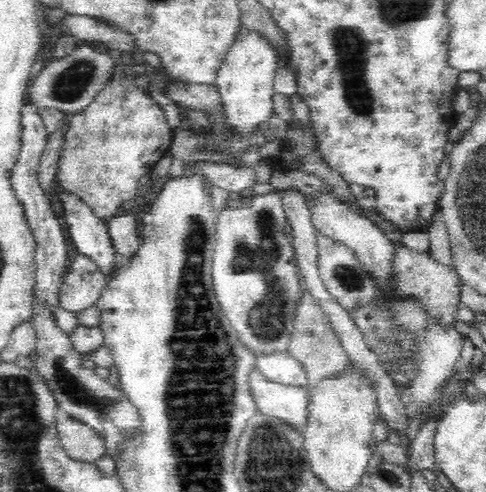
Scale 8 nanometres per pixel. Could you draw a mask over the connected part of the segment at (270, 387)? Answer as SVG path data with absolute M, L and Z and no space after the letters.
M257 365L251 368L249 387L256 410L288 421L302 429L306 422L307 387L290 386L267 379Z

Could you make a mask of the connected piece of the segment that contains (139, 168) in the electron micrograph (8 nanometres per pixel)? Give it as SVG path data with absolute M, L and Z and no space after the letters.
M132 64L114 65L112 76L106 86L86 108L71 115L69 124L57 162L55 181L66 191L76 193L86 201L99 219L113 217L124 202L136 196L140 184L138 178L150 173L155 163L168 152L173 140L172 126L168 124L164 110L147 91L141 68Z

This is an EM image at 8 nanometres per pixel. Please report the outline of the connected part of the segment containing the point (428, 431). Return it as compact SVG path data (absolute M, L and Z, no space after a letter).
M426 420L426 422L417 430L418 433L414 436L411 442L412 450L410 452L410 461L415 468L419 470L435 469L435 453L433 440L438 428L437 420Z

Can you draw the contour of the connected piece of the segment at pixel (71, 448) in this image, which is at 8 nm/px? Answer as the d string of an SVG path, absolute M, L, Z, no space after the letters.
M62 411L55 412L55 428L61 447L72 460L94 463L106 455L104 439L93 428Z

